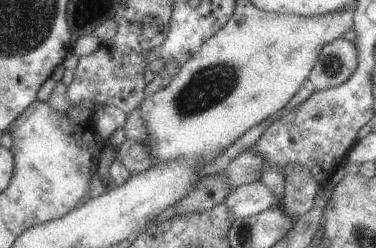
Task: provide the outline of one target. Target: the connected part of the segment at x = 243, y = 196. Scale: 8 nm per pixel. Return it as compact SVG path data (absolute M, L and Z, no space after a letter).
M257 179L238 187L235 186L224 202L236 219L259 214L269 207L278 206L280 200L277 200L277 196L267 188L267 184Z

